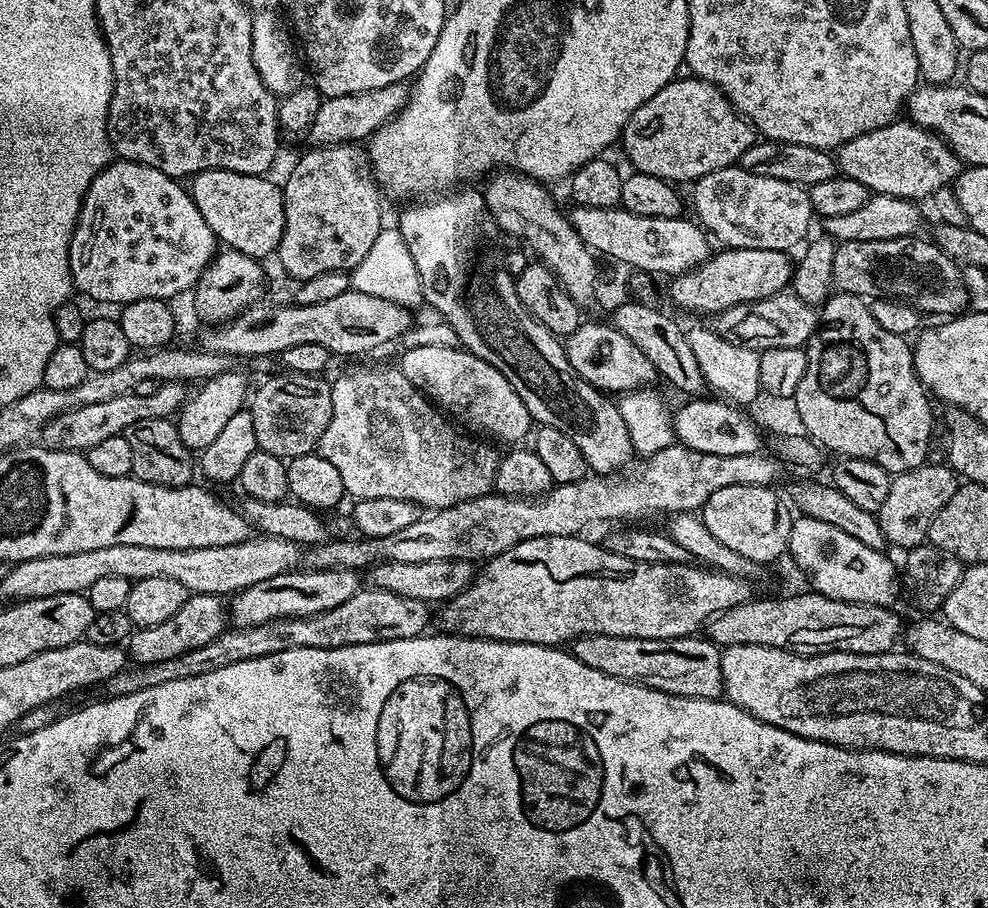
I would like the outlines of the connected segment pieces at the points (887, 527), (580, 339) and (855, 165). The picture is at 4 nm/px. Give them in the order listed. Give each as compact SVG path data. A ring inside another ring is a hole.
M926 462L909 472L898 472L892 476L890 494L879 510L880 525L885 541L901 550L916 548L928 539L928 531L935 515L958 491L958 477L947 463Z
M581 322L578 330L566 338L564 352L568 355L570 366L574 366L576 373L586 382L590 382L605 394L623 394L625 392L638 392L657 383L656 367L611 323L588 324Z
M907 118L864 133L838 149L838 168L843 175L862 182L869 190L885 196L897 196L917 202L931 197L939 188L947 188L962 171L958 153L935 132Z

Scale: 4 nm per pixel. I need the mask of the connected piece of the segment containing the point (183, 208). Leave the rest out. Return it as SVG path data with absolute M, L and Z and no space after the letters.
M121 159L109 164L92 179L86 190L86 198L80 207L80 213L76 219L68 247L68 265L72 275L72 286L77 293L81 292L82 295L89 296L90 299L97 300L100 304L123 306L130 302L138 302L142 298L171 301L172 296L178 295L179 292L184 292L187 288L188 291L195 289L198 278L204 273L208 263L216 257L218 241L214 230L210 230L210 226L206 226L206 218L202 218L202 214L198 214L198 206L192 200L191 191L185 185L183 188L180 184L183 183L179 179L162 174L162 170L154 170L145 164L136 164L133 160Z

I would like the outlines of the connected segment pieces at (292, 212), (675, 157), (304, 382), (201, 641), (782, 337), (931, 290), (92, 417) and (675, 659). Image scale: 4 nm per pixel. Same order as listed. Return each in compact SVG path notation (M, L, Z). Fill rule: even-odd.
M359 143L312 146L309 149L304 157L301 155L297 159L294 174L290 174L290 178L282 186L286 226L278 257L280 256L281 266L296 282L314 278L316 274L348 272L356 268L358 262L366 258L370 246L374 246L374 238L378 238L385 223L384 212L380 209L382 189L370 171L367 151Z
M695 78L672 80L650 102L638 106L624 128L622 145L631 167L673 182L695 182L714 170L733 167L758 140L758 133L717 88Z
M297 372L283 375L266 381L257 392L255 389L251 393L250 411L254 418L256 447L259 451L281 458L305 456L307 452L316 451L316 443L322 438L322 434L326 434L326 426L330 426L332 385L327 379L324 381L324 378L320 376L303 376Z
M210 594L189 595L184 603L166 622L158 622L158 626L136 628L126 641L126 652L132 656L137 665L166 662L166 658L178 658L178 654L186 654L190 650L198 650L198 646L206 646L226 628L226 604L221 597Z
M788 290L765 300L730 306L726 310L715 313L714 320L716 320L714 331L719 336L753 350L778 346L804 348L818 331L817 309L811 304L802 302L802 298L798 298Z
M919 235L890 238L882 242L840 242L836 245L832 283L839 291L849 292L865 298L899 300L909 304L921 314L929 312L936 318L951 318L969 307L968 287L964 284L964 272L960 265L941 250L931 239L920 240Z
M166 380L160 383L154 394L127 392L118 398L109 398L106 402L90 402L90 406L72 408L66 414L54 418L39 429L43 447L59 448L65 452L80 452L98 446L106 438L121 435L130 426L147 420L166 420L175 417L184 406L185 385L179 380Z
M590 634L571 641L570 651L574 658L578 658L578 662L583 662L593 670L602 670L602 674L610 674L610 678L641 684L675 696L718 700L724 696L721 649L711 640L700 638L693 634L669 640L643 640Z

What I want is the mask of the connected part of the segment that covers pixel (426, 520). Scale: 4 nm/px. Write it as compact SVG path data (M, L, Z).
M673 442L654 454L644 456L623 468L621 472L611 474L589 474L578 482L556 484L542 496L521 498L489 494L458 502L449 508L437 508L421 515L418 522L410 522L406 530L397 530L387 538L355 538L356 540L336 540L329 538L325 544L315 544L306 552L307 567L313 572L318 570L353 570L371 569L373 564L441 564L447 560L471 560L487 562L498 554L526 542L530 538L547 536L580 536L587 524L596 524L599 520L620 520L616 522L636 522L639 516L650 516L654 512L696 512L703 509L710 494L722 490L725 486L772 486L780 476L782 464L775 455L764 456L763 451L754 454L702 454L690 450L685 444Z

